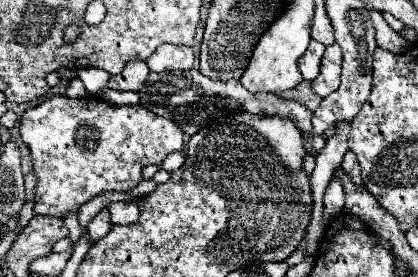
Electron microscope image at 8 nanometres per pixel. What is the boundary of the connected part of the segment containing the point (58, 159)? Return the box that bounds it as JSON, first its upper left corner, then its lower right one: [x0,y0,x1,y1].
[19,94,183,216]

